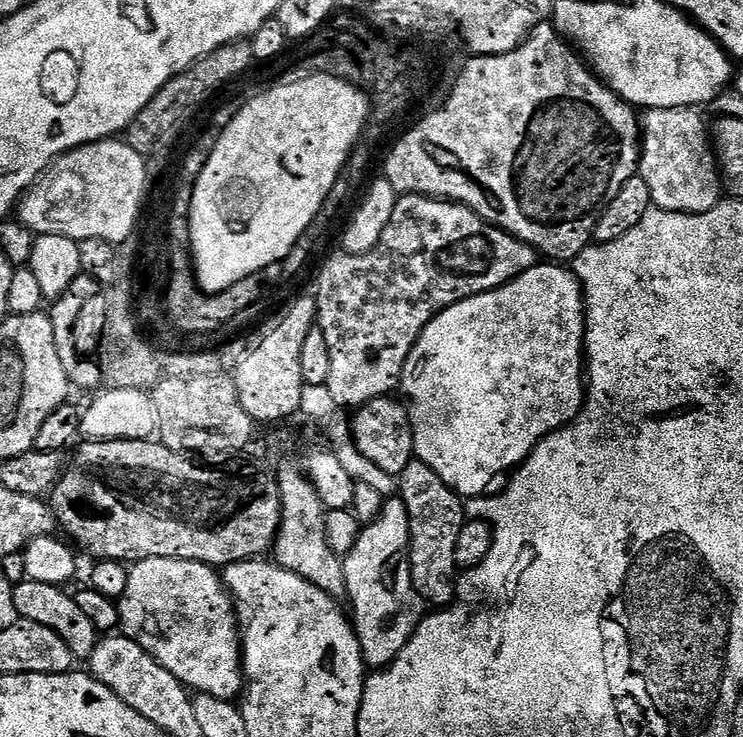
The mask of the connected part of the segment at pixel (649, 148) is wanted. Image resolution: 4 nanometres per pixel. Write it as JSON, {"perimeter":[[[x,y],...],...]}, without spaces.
{"perimeter":[[[695,107],[691,108],[653,108],[645,111],[642,116],[642,151],[638,165],[638,175],[650,186],[653,205],[667,212],[681,212],[682,214],[702,214],[714,210],[722,203],[722,173],[716,159],[713,141],[710,139],[709,125],[704,125],[704,120],[699,116]]]}

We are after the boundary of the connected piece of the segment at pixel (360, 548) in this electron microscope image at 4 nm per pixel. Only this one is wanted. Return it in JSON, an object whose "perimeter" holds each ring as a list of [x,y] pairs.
{"perimeter":[[[399,498],[385,499],[384,508],[374,522],[363,525],[360,529],[358,542],[348,556],[343,557],[344,577],[346,578],[346,600],[352,603],[350,619],[356,636],[360,639],[360,649],[364,655],[364,663],[369,669],[379,670],[387,668],[394,658],[410,642],[416,632],[416,627],[426,615],[424,600],[412,585],[412,567],[408,561],[408,547],[410,546],[410,518],[403,500]]]}

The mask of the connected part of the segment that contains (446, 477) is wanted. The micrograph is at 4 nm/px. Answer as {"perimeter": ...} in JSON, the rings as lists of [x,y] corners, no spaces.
{"perimeter":[[[540,262],[535,268],[526,270],[518,278],[508,281],[500,288],[478,294],[474,298],[466,298],[445,312],[440,312],[424,327],[418,342],[412,347],[412,352],[406,358],[406,366],[402,377],[402,392],[412,399],[410,415],[412,417],[412,451],[415,459],[426,462],[446,486],[450,486],[461,498],[483,496],[488,488],[500,475],[511,473],[527,460],[529,454],[551,432],[564,427],[580,413],[586,395],[586,349],[584,347],[584,330],[586,317],[584,315],[584,290],[575,272],[556,262]]]}

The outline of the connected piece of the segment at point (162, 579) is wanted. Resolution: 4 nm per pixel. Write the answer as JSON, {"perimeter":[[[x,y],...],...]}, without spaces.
{"perimeter":[[[174,558],[137,560],[131,565],[126,582],[126,594],[122,594],[122,598],[118,601],[118,607],[123,635],[138,642],[138,646],[142,646],[142,650],[149,652],[163,668],[170,670],[170,674],[174,674],[174,678],[181,680],[185,688],[193,693],[205,692],[206,694],[214,694],[214,698],[230,701],[235,701],[243,693],[246,681],[244,679],[244,658],[240,647],[240,622],[236,619],[236,605],[232,602],[232,593],[225,588],[221,573],[213,565],[190,562],[189,560],[175,560]]]}

